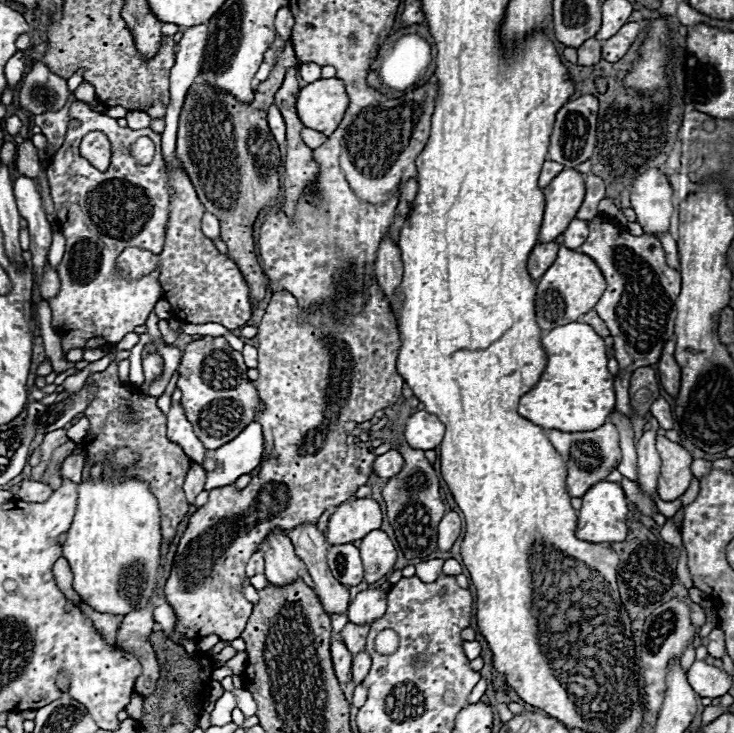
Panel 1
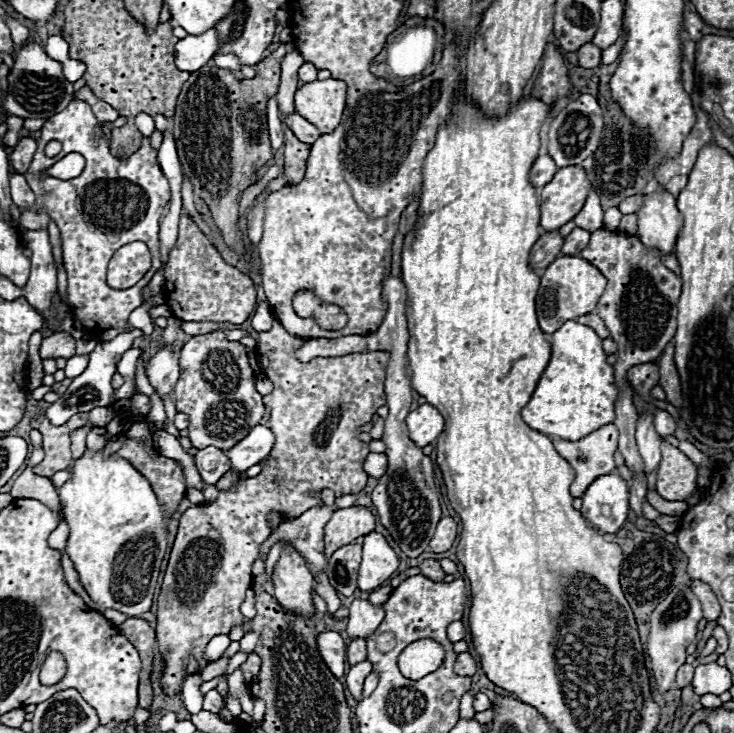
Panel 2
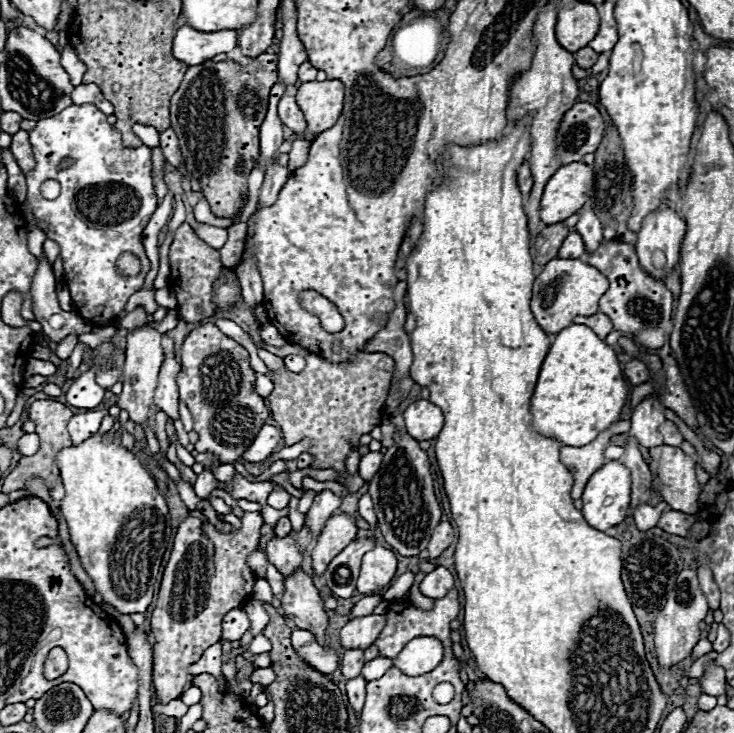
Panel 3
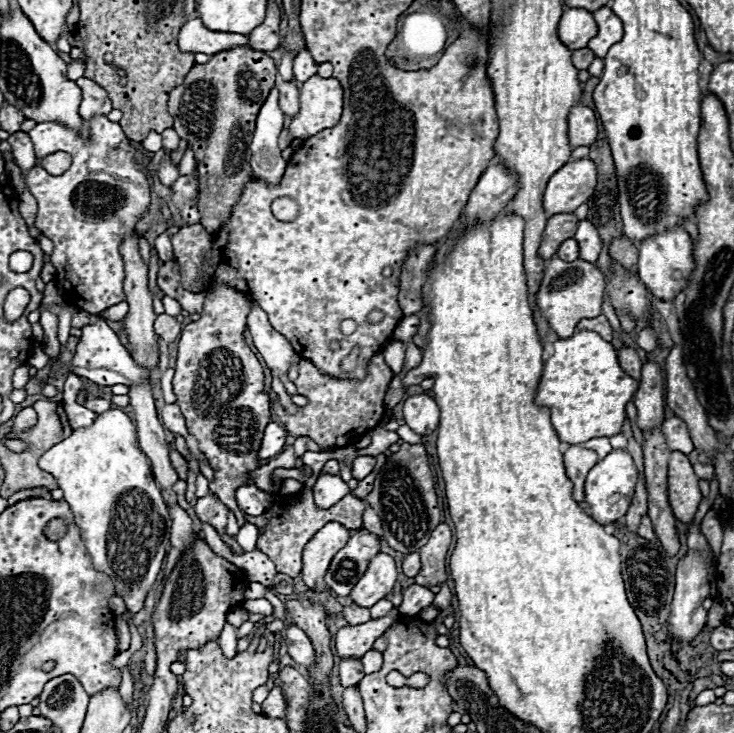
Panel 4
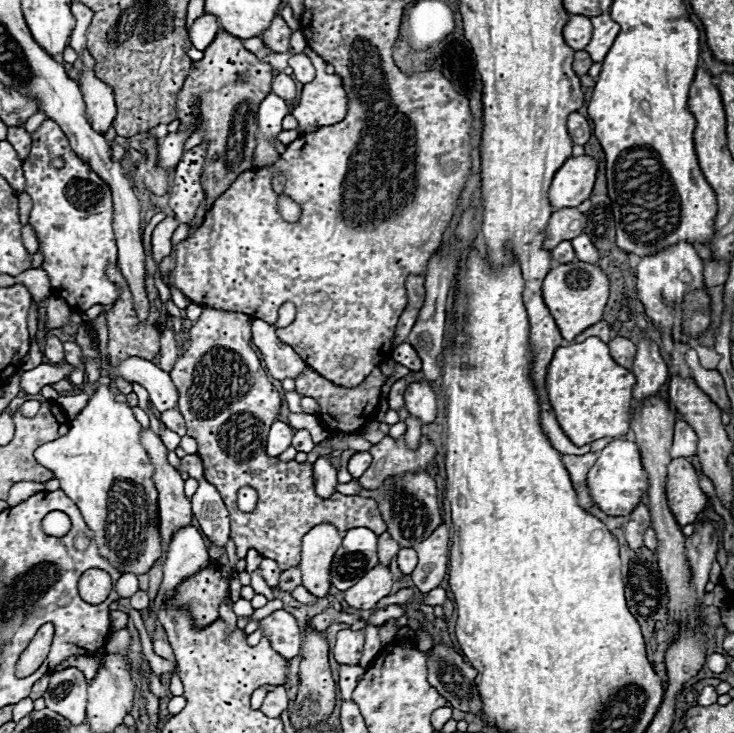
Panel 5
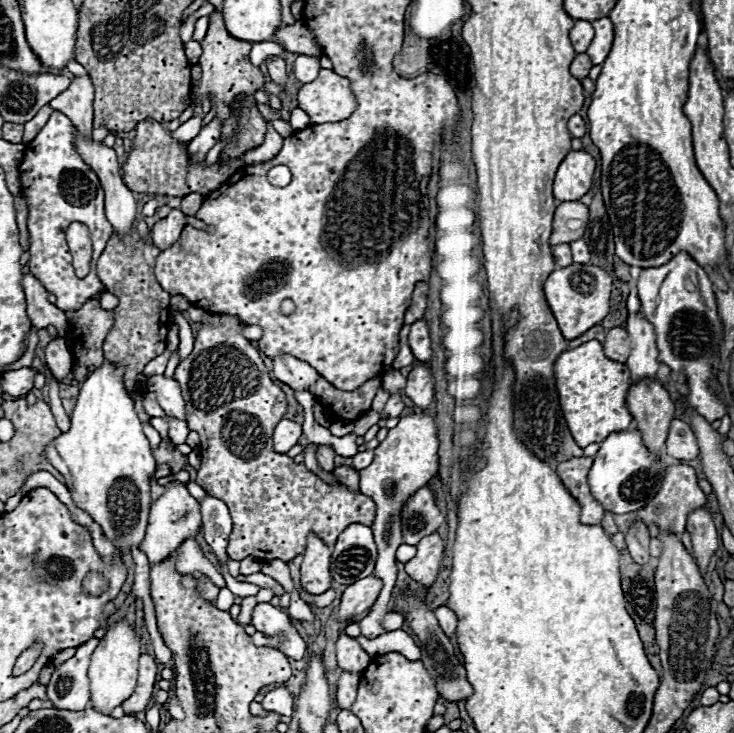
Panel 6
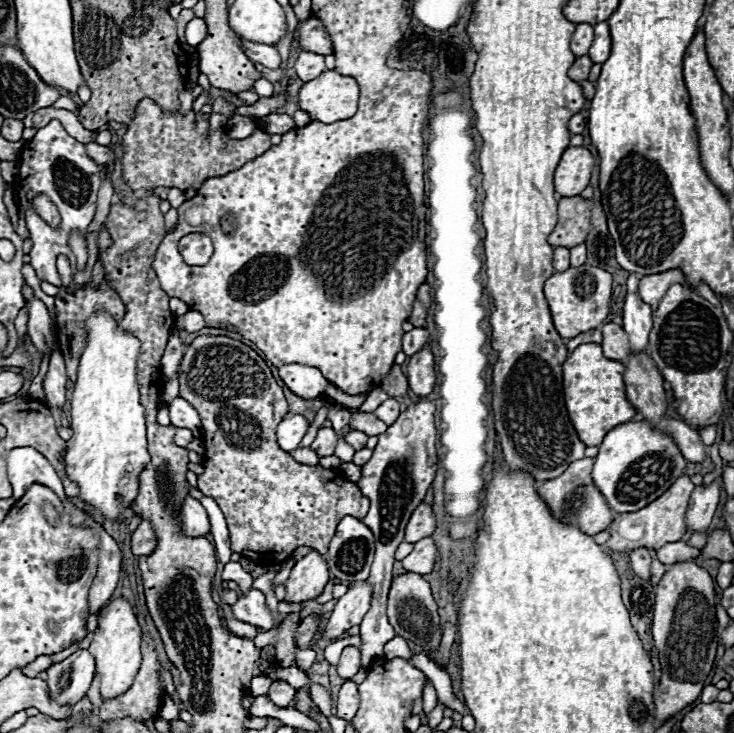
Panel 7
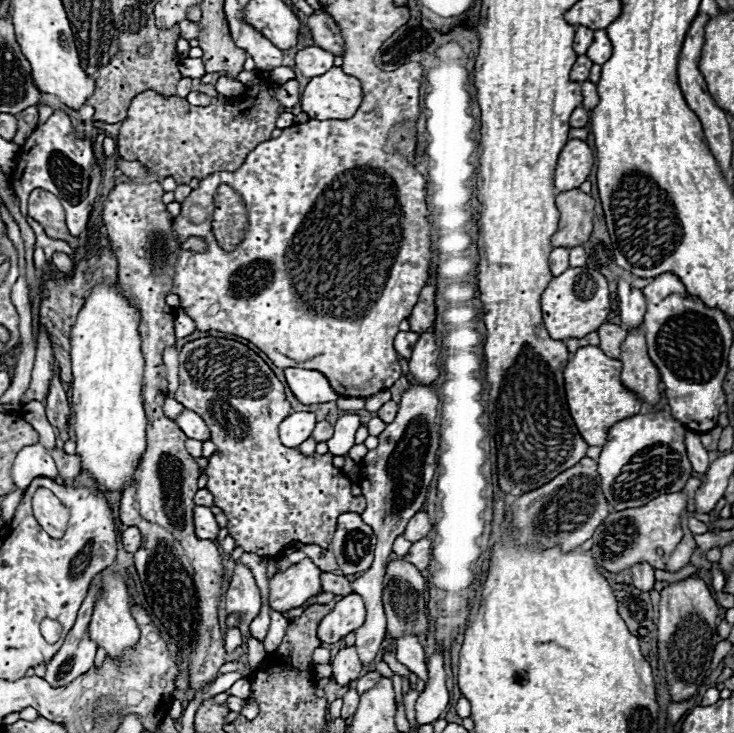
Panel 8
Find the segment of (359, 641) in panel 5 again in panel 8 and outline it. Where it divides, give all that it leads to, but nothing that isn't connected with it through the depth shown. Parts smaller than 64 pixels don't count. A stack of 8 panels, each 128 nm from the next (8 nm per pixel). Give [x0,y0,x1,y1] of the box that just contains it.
[332,646,362,686]

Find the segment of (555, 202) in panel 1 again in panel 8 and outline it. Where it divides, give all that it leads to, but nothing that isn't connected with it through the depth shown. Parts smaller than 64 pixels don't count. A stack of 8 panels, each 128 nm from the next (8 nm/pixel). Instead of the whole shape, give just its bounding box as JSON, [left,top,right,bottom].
[554,140,594,192]

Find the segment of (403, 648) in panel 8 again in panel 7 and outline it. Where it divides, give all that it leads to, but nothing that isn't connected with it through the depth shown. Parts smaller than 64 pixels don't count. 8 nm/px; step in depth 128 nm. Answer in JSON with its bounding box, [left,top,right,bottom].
[422,682,438,712]

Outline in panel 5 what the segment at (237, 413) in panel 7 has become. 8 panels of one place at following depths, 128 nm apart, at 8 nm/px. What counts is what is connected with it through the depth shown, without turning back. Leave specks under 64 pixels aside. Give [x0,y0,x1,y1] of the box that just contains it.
[170,306,386,570]

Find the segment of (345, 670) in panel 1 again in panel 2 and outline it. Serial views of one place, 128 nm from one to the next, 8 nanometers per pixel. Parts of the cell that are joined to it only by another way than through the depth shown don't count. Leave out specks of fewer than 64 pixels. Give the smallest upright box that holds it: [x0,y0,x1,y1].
[318,632,346,678]

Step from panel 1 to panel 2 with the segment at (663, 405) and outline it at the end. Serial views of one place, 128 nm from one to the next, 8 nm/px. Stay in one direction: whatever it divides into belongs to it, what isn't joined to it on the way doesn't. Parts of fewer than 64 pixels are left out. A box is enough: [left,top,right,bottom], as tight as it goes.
[654,410,676,438]

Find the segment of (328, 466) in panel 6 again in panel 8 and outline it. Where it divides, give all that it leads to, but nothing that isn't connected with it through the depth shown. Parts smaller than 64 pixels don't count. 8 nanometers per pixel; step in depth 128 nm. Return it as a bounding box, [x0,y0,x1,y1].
[312,420,332,442]

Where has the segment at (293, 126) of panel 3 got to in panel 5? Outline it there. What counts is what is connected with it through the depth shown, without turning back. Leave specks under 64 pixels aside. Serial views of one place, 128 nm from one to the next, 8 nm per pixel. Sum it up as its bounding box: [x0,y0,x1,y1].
[272,72,298,102]

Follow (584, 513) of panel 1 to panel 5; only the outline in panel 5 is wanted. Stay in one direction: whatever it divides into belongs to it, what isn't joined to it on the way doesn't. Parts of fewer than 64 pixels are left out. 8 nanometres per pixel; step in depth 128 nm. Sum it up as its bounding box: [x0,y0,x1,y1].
[588,440,648,516]

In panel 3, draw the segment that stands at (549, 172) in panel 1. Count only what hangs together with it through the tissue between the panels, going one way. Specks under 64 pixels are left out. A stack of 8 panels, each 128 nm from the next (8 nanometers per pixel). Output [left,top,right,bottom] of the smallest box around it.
[518,162,532,194]

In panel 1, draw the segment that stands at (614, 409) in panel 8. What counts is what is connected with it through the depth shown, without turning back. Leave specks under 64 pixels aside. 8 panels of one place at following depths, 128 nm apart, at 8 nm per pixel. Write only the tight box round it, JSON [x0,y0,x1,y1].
[518,322,616,432]

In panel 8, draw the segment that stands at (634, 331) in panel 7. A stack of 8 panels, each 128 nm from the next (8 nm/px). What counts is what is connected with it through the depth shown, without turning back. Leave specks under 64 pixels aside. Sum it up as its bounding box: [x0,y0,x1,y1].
[618,276,646,330]

